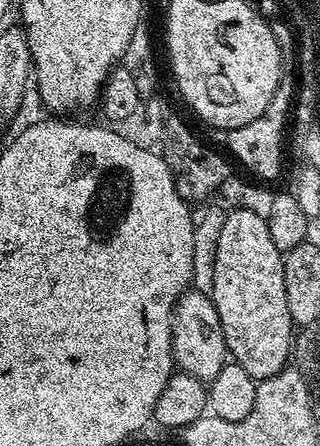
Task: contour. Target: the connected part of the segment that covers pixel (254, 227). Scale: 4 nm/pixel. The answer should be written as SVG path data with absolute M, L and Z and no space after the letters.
M242 205L226 212L217 240L210 293L225 337L228 356L256 381L273 377L293 355L293 324L285 305L284 252L273 245L262 214Z

